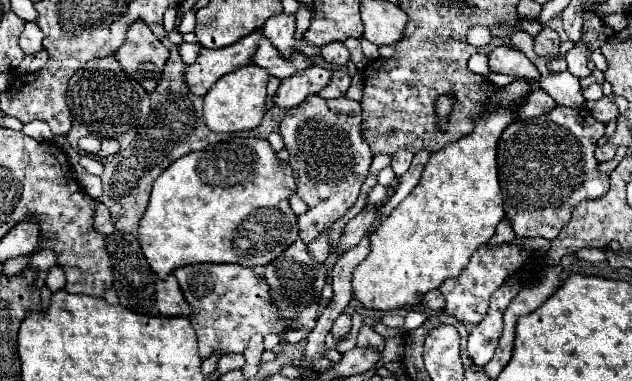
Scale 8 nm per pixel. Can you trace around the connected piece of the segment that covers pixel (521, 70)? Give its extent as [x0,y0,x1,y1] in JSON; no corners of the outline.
[489,46,541,80]

